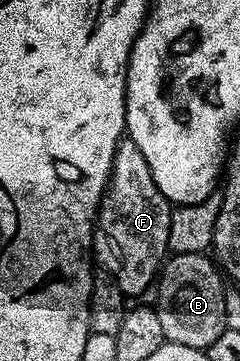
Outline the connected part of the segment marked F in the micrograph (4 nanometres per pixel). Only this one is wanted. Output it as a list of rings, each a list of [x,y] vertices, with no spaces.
[[[132,140],[121,141],[112,164],[112,180],[100,202],[98,231],[92,234],[92,252],[125,295],[144,293],[148,288],[149,292],[153,288],[169,252],[172,210],[173,206],[158,189],[158,183],[154,183],[146,155]]]

